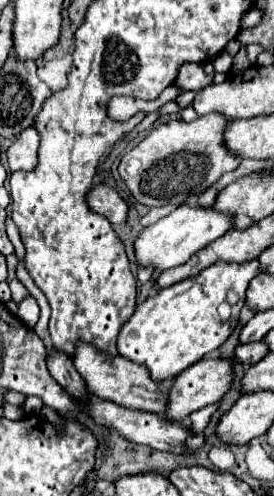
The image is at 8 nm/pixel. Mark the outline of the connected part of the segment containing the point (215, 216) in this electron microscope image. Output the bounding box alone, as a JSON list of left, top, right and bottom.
[135,205,231,271]

